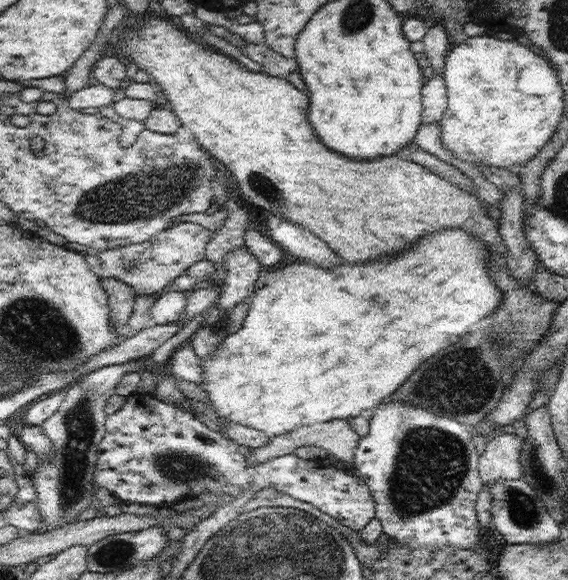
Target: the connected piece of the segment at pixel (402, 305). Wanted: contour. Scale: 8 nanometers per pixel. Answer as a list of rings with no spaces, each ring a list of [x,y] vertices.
[[[449,227],[443,229],[442,233],[438,231],[438,235],[422,237],[410,251],[404,251],[402,255],[392,259],[377,257],[360,264],[341,262],[331,269],[324,269],[304,261],[287,265],[280,270],[280,277],[272,284],[256,289],[251,297],[243,327],[237,333],[228,335],[220,347],[212,352],[206,361],[202,361],[204,383],[201,388],[207,393],[207,399],[211,401],[213,409],[223,419],[263,431],[268,437],[286,436],[305,425],[330,420],[350,420],[363,411],[372,411],[380,404],[384,404],[385,400],[391,397],[392,393],[416,371],[420,363],[436,355],[440,349],[446,349],[450,343],[460,341],[460,337],[464,337],[476,321],[486,319],[488,315],[494,315],[498,311],[504,297],[489,274],[486,263],[486,257],[489,255],[486,255],[486,249],[481,239],[477,239],[459,227]]]

